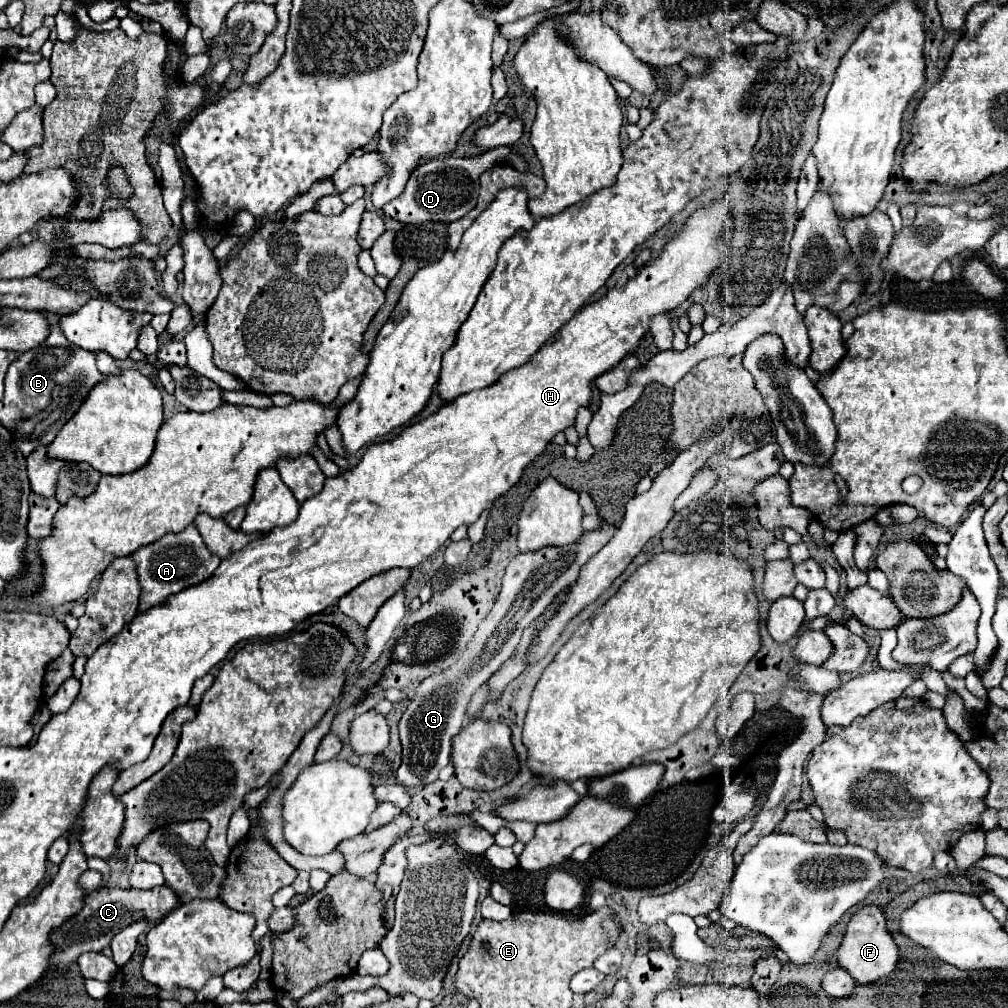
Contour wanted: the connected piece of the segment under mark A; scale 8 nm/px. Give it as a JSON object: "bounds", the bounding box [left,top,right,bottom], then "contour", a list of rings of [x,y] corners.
{"bounds":[133,524,219,612],"contour":[[[189,524],[179,534],[167,534],[155,544],[139,548],[139,552],[133,554],[133,560],[137,564],[139,572],[139,584],[141,584],[141,600],[139,600],[139,612],[147,612],[153,606],[163,604],[171,594],[177,594],[185,590],[187,586],[195,586],[203,580],[207,580],[219,566],[219,558],[211,554],[197,530],[195,524]]]}

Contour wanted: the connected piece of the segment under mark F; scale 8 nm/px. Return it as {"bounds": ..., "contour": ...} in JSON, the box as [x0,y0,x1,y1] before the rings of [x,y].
{"bounds":[837,906,899,984],"contour":[[[865,906],[849,922],[847,934],[837,952],[839,964],[857,980],[857,984],[873,984],[875,980],[891,974],[899,962],[899,946],[887,930],[887,918],[881,908]]]}

